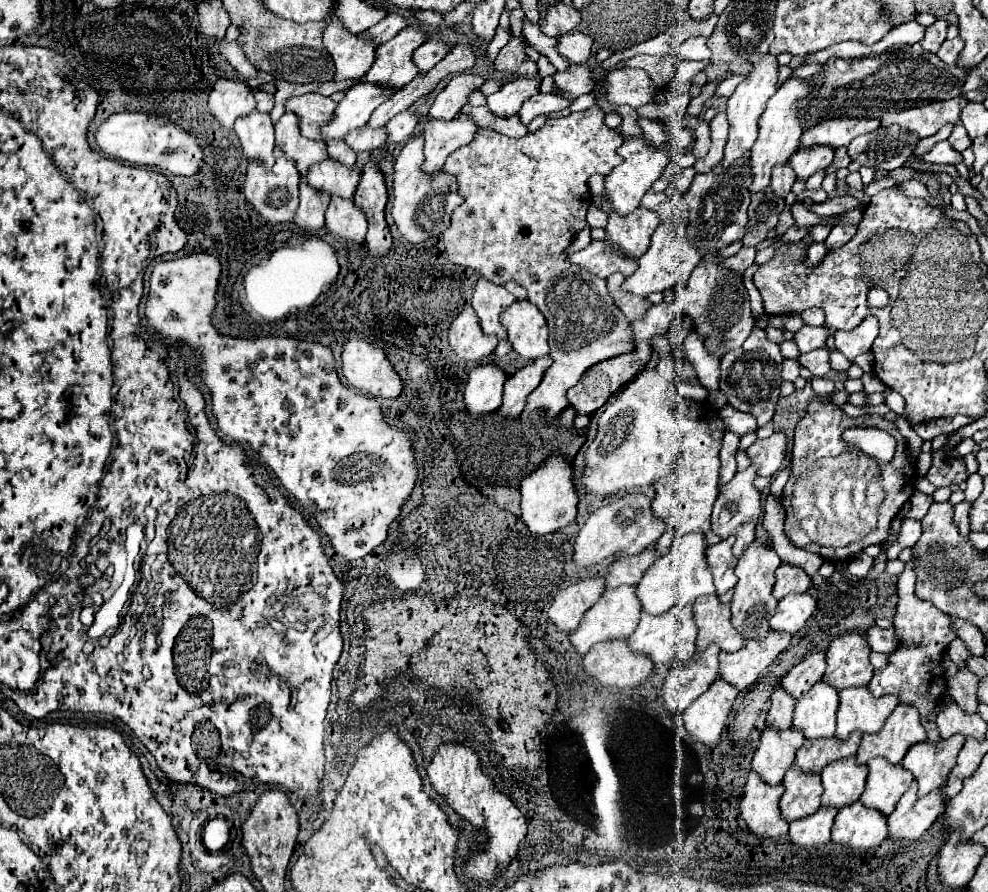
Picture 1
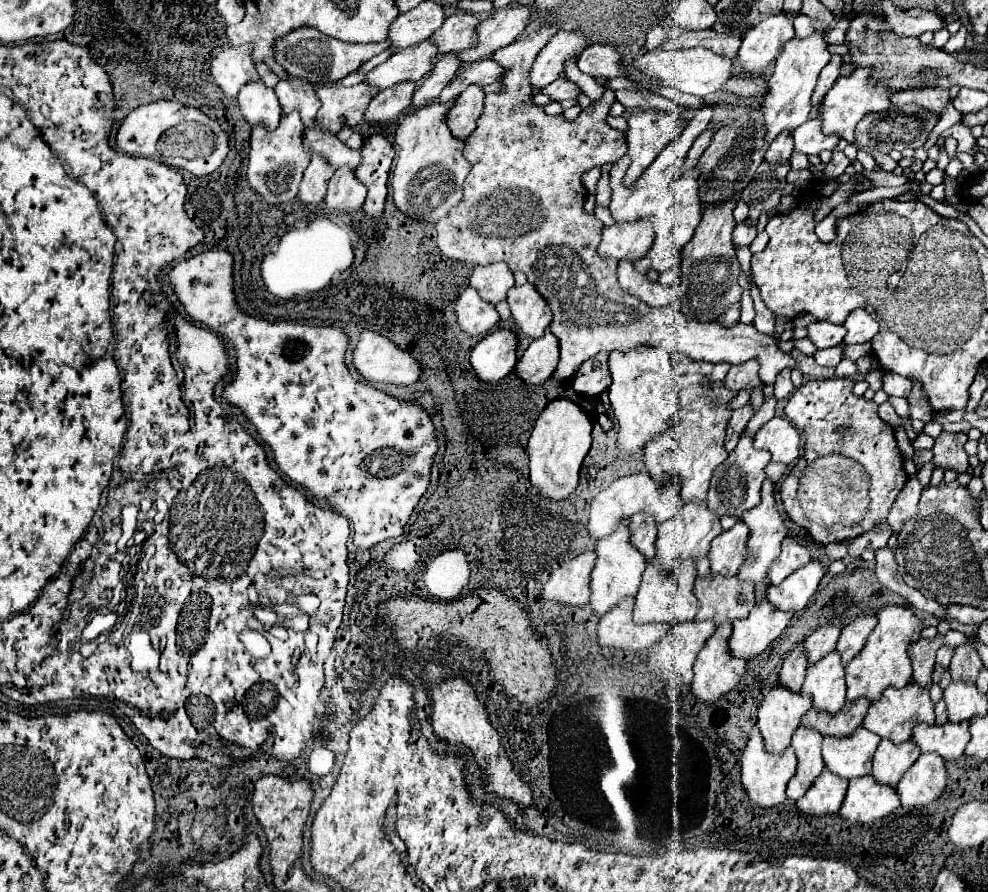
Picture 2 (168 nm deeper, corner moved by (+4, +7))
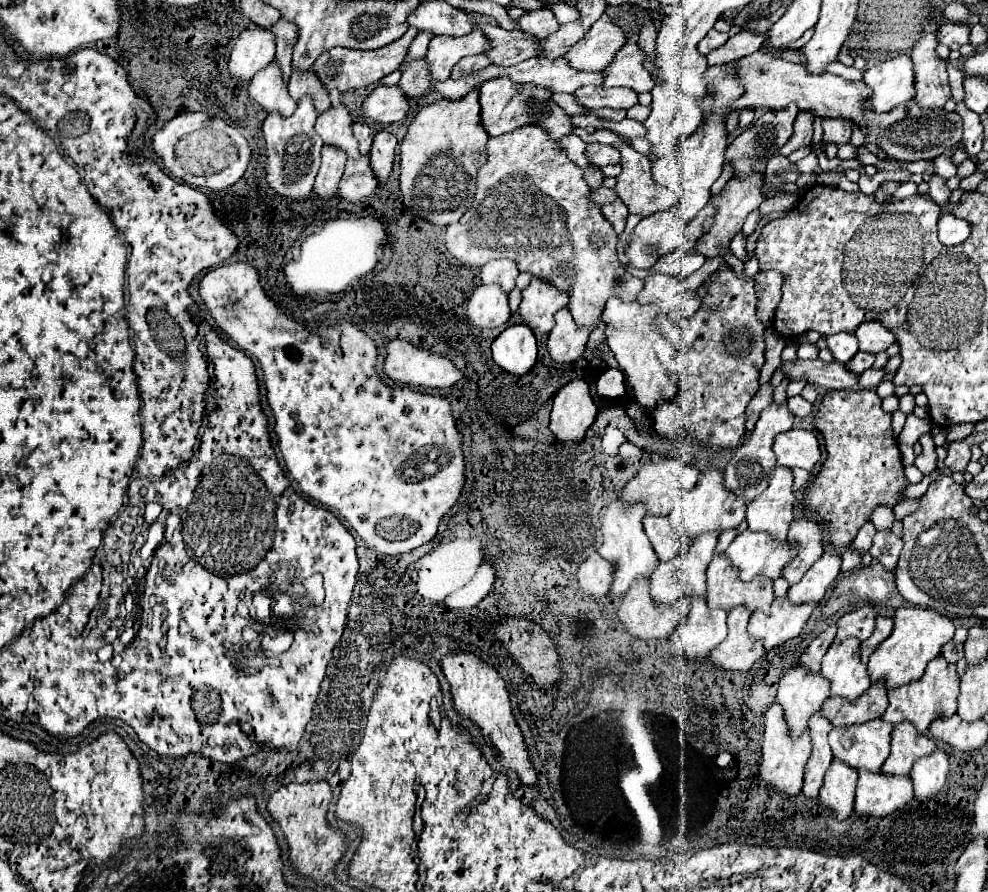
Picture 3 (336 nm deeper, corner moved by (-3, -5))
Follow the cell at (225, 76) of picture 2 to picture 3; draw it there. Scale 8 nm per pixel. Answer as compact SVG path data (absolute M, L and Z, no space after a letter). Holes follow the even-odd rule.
M246 27L230 55L230 73L238 79L252 79L254 73L264 69L276 55L276 41L270 27Z

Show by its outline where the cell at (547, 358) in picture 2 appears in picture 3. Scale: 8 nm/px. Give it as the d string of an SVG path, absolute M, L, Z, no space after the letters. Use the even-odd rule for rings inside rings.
M570 309L556 311L556 327L548 335L548 351L558 365L574 363L588 343L590 327L578 327Z

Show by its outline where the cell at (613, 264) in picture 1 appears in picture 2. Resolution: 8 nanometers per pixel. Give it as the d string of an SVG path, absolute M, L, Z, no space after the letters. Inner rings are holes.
M647 219L625 225L615 223L603 229L603 239L597 247L597 253L605 259L627 259L629 263L633 263L635 259L641 259L647 253L653 243L653 237L655 233L651 229L651 221Z

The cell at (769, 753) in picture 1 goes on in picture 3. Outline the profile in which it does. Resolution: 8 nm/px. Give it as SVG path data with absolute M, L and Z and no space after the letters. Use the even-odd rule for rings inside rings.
M792 665L778 681L776 701L784 707L784 717L792 737L804 733L804 727L814 711L830 697L828 681L820 673L808 673L804 665Z

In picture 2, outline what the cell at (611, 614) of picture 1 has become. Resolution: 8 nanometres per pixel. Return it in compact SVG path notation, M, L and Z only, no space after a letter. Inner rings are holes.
M623 521L613 535L597 541L595 545L595 553L597 553L597 563L595 569L591 573L591 599L589 599L589 607L593 609L593 613L597 613L599 617L609 613L609 609L613 609L613 605L619 605L625 597L635 597L639 583L641 583L641 573L647 567L645 557L629 543L629 521Z

